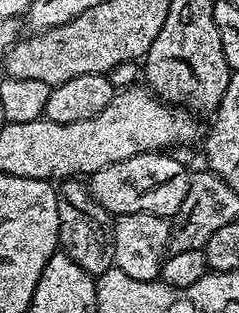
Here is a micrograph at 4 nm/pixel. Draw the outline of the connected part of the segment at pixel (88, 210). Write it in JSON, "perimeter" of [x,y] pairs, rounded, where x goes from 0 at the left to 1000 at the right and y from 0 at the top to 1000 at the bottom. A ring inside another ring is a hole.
{"perimeter":[[[276,572],[243,604],[243,780],[255,805],[280,808],[322,847],[351,853],[402,891],[464,859],[477,840],[477,789],[469,780],[469,693],[418,649],[385,636],[385,623],[339,575]]]}

